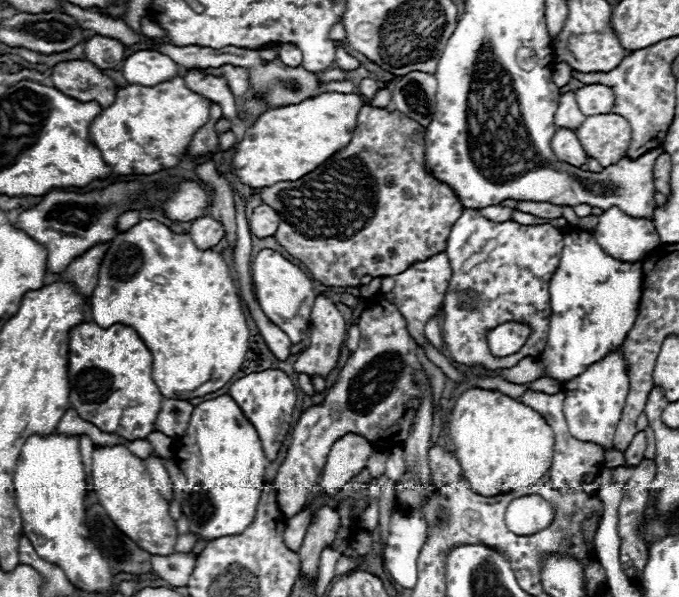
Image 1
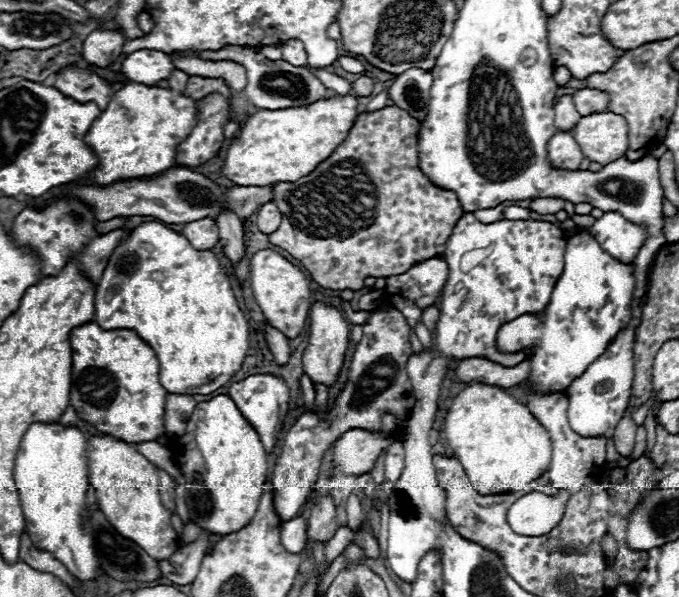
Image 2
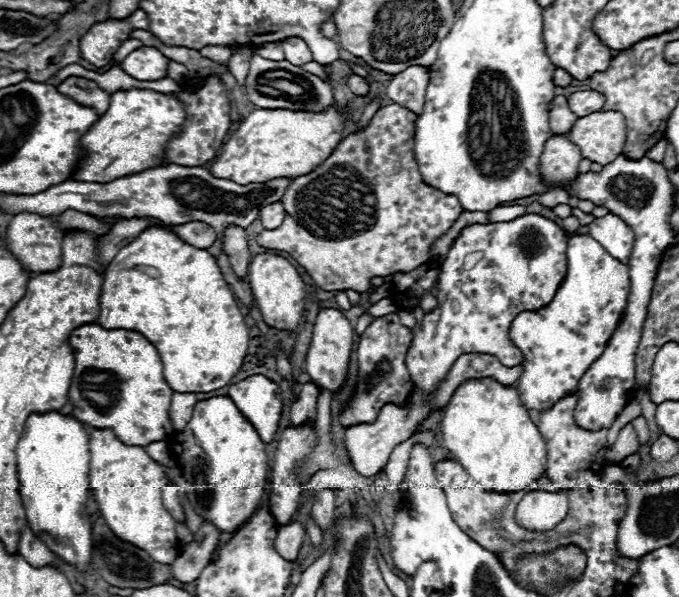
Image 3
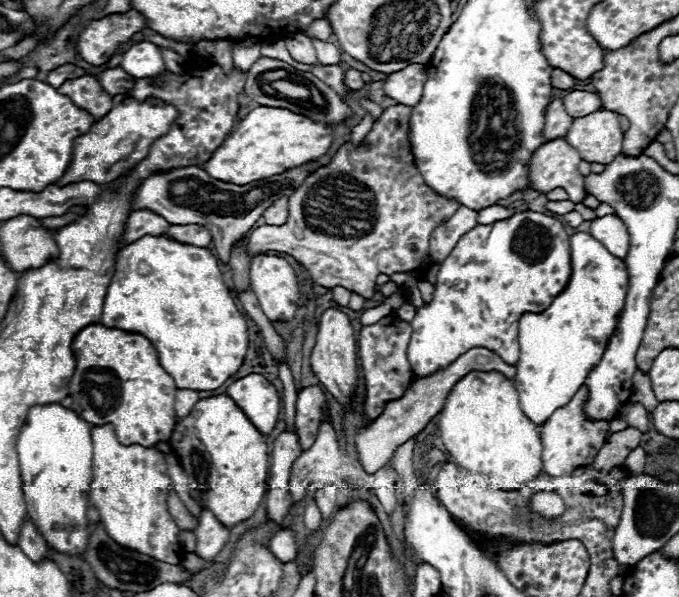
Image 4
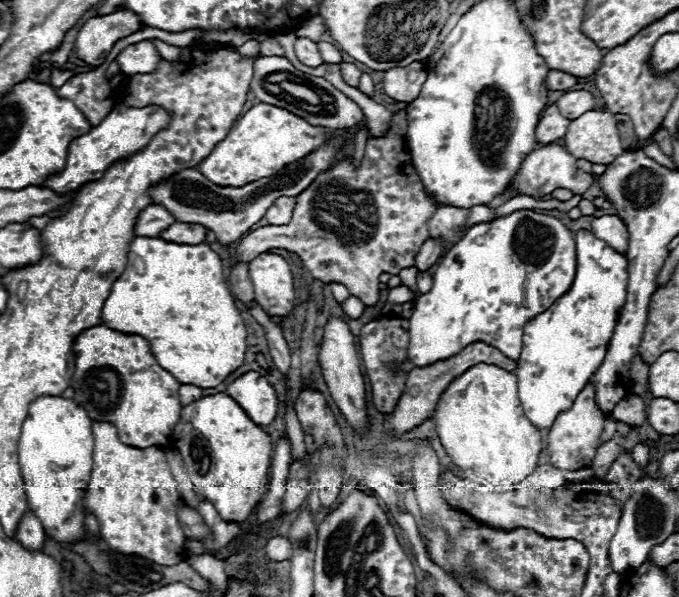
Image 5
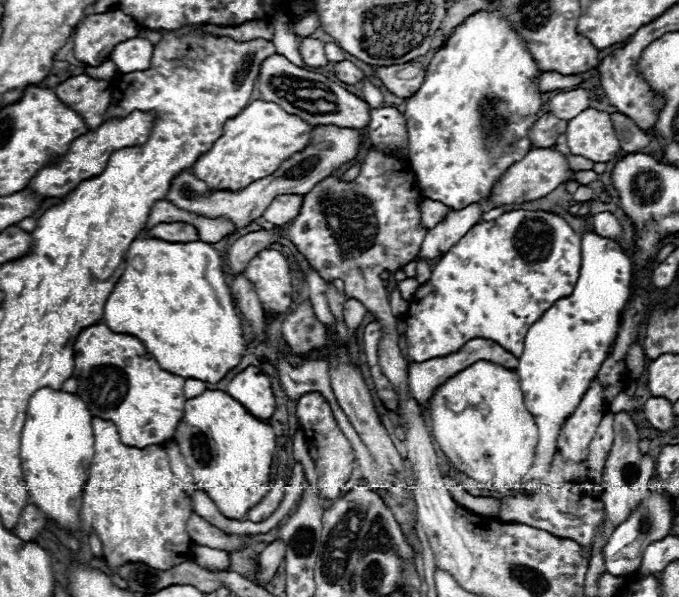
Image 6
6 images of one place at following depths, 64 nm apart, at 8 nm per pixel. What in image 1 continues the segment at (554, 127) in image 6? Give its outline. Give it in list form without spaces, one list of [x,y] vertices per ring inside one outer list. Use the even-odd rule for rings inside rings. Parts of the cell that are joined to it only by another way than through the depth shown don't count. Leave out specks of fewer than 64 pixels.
[[[566,92],[560,96],[558,100],[558,110],[556,110],[556,116],[554,116],[554,122],[558,128],[570,128],[570,130],[576,130],[582,120],[586,120],[586,116],[580,112],[578,104],[576,104],[576,98],[574,98],[574,92]]]

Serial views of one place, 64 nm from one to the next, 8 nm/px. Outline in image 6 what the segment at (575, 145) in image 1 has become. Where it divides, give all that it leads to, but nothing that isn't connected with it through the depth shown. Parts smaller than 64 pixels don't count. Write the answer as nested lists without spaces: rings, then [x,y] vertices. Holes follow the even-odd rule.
[[[532,148],[520,162],[508,168],[504,178],[494,186],[490,200],[494,206],[512,204],[512,202],[524,202],[524,200],[538,200],[556,190],[564,182],[578,182],[580,186],[590,186],[594,180],[598,180],[598,174],[592,170],[580,170],[572,172],[568,166],[568,158],[560,154],[556,148]]]

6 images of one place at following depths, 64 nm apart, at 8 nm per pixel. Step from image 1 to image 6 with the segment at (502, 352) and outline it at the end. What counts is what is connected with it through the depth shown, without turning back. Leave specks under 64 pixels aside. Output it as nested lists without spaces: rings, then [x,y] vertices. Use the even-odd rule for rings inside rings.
[[[586,232],[580,238],[582,266],[572,294],[554,302],[540,320],[528,328],[524,352],[518,358],[516,374],[524,394],[524,406],[538,426],[538,448],[534,466],[526,476],[528,480],[548,472],[556,454],[558,430],[564,418],[576,410],[580,398],[606,360],[620,326],[620,312],[630,296],[632,262],[628,254],[616,242],[600,238],[594,232]]]

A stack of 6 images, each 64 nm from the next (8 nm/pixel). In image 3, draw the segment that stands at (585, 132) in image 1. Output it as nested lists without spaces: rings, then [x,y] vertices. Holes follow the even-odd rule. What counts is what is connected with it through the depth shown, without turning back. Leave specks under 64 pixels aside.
[[[614,110],[592,112],[588,116],[578,118],[574,122],[574,128],[566,136],[570,136],[570,140],[574,140],[574,144],[578,144],[584,158],[606,166],[612,160],[616,160],[624,150],[624,144],[626,144],[626,120],[624,120],[624,116],[620,112],[614,112]]]

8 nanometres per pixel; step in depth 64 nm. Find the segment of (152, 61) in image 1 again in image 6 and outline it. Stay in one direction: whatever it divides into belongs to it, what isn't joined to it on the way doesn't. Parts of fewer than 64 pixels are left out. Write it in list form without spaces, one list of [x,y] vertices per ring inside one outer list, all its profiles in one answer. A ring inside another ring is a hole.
[[[130,38],[122,44],[116,44],[110,60],[118,66],[120,72],[138,72],[138,70],[148,70],[152,62],[154,46],[146,38]]]

